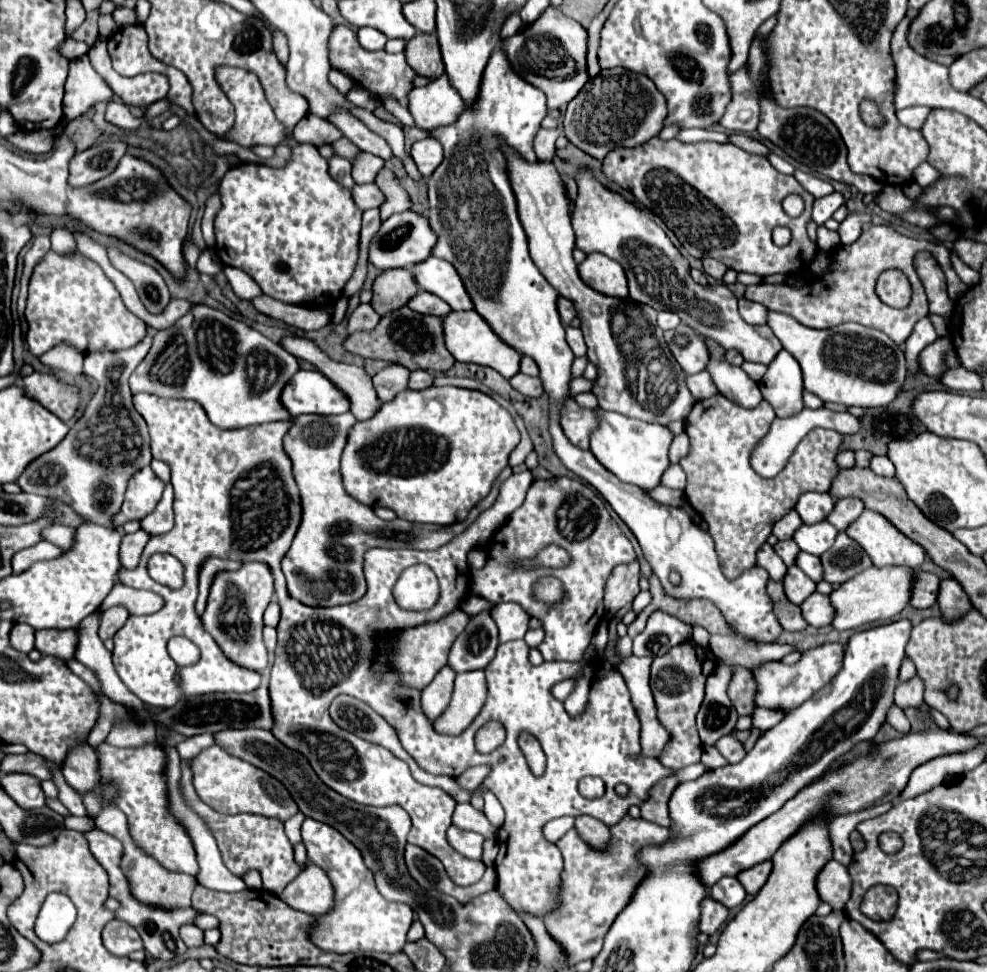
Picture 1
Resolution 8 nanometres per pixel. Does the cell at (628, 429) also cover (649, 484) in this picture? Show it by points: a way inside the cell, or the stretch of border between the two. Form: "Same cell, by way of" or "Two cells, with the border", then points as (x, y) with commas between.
Same cell, by way of (630, 456)

